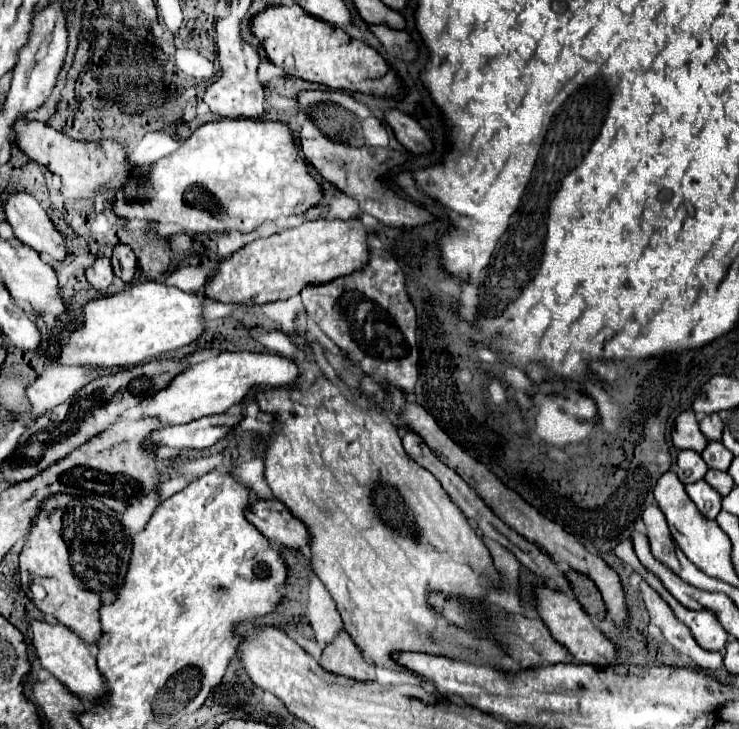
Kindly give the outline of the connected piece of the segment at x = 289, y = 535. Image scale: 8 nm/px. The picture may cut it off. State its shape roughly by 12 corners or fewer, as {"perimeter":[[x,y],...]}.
{"perimeter":[[253,500],[247,520],[271,542],[309,542],[303,522],[279,500]]}

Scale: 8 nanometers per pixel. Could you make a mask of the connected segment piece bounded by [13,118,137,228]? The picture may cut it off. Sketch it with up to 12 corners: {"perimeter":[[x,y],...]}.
{"perimeter":[[13,124],[17,146],[61,178],[65,198],[95,204],[111,224],[113,190],[129,198],[125,150],[77,142],[49,124]]}

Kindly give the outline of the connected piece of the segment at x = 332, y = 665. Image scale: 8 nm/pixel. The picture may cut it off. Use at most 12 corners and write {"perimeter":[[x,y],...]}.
{"perimeter":[[345,632],[325,648],[319,664],[357,682],[375,680],[373,666]]}

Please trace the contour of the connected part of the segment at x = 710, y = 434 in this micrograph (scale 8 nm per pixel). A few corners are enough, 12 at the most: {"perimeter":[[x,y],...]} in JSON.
{"perimeter":[[709,414],[701,422],[707,440],[721,440],[723,422],[719,414]]}

